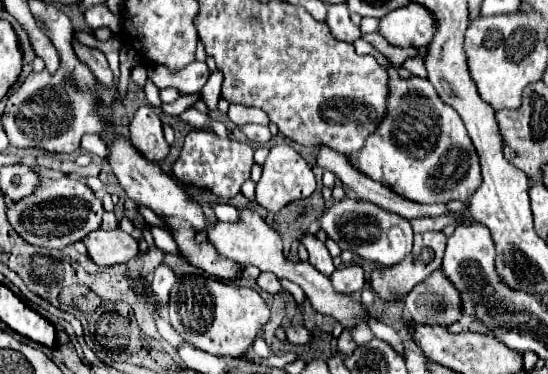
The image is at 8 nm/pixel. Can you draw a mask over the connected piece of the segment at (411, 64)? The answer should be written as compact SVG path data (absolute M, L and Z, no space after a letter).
M408 58L402 66L404 66L412 76L426 78L426 66L424 66L424 60L422 60L422 58Z

